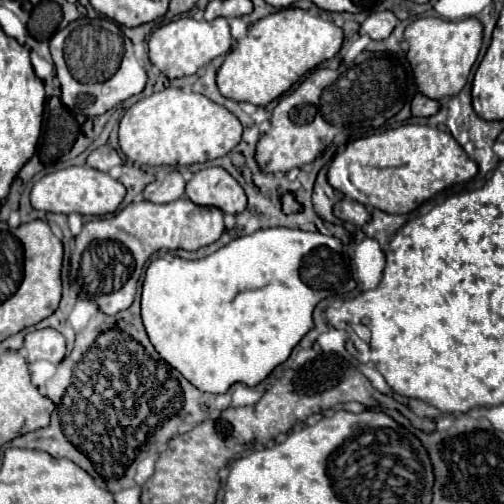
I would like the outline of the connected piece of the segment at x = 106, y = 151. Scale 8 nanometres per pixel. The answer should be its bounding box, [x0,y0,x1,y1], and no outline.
[87,145,121,171]

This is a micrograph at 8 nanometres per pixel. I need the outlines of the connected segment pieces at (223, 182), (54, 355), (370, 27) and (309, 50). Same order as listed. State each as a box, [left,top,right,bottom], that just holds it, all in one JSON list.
[[185,167,247,215],[25,329,65,363],[359,11,397,41],[217,7,343,107]]

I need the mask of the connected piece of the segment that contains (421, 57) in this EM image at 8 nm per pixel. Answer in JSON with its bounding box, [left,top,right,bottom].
[405,17,483,101]

